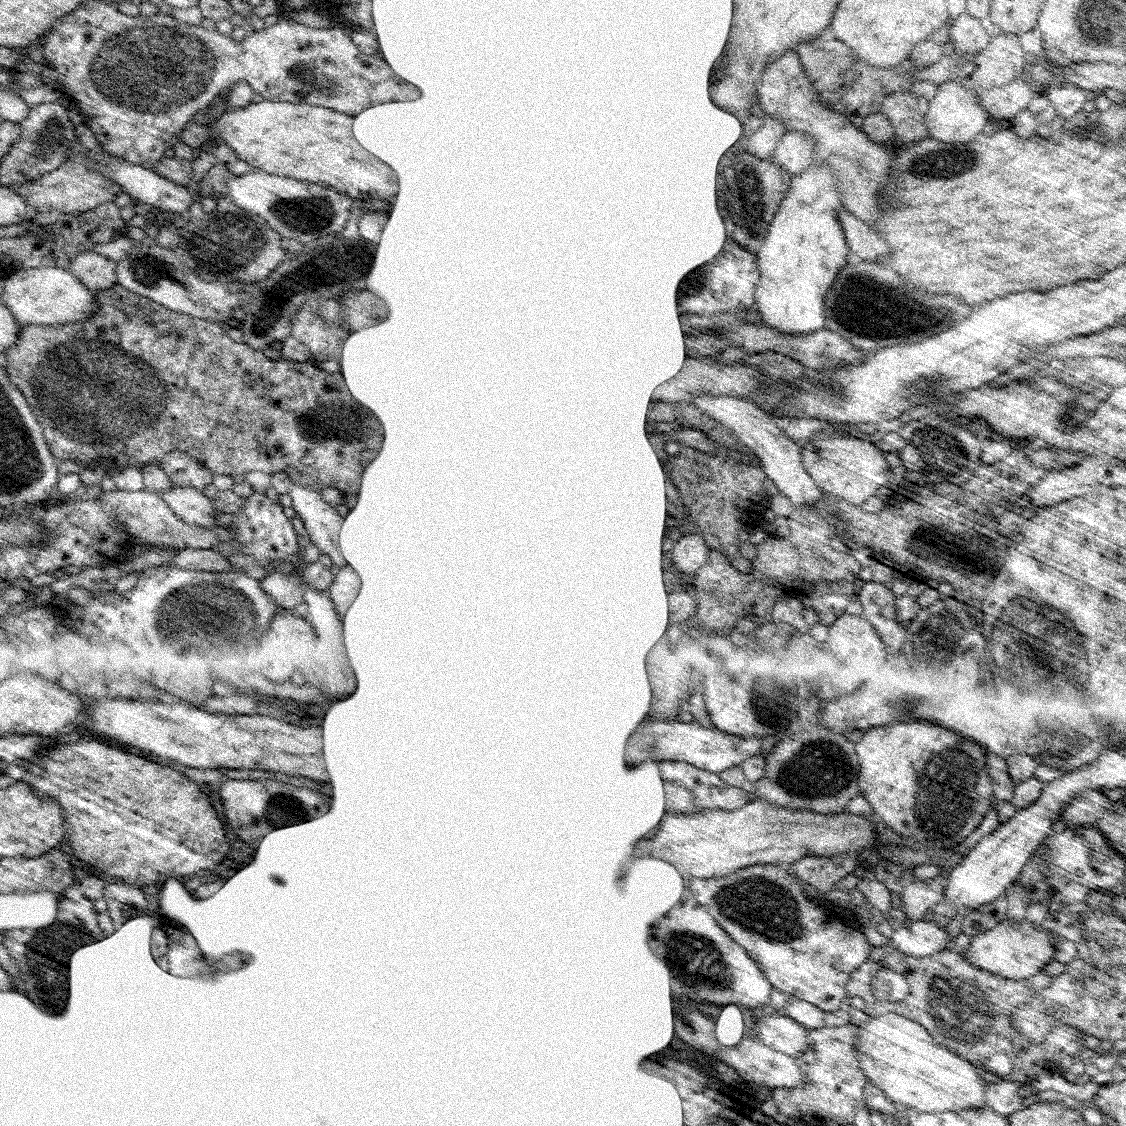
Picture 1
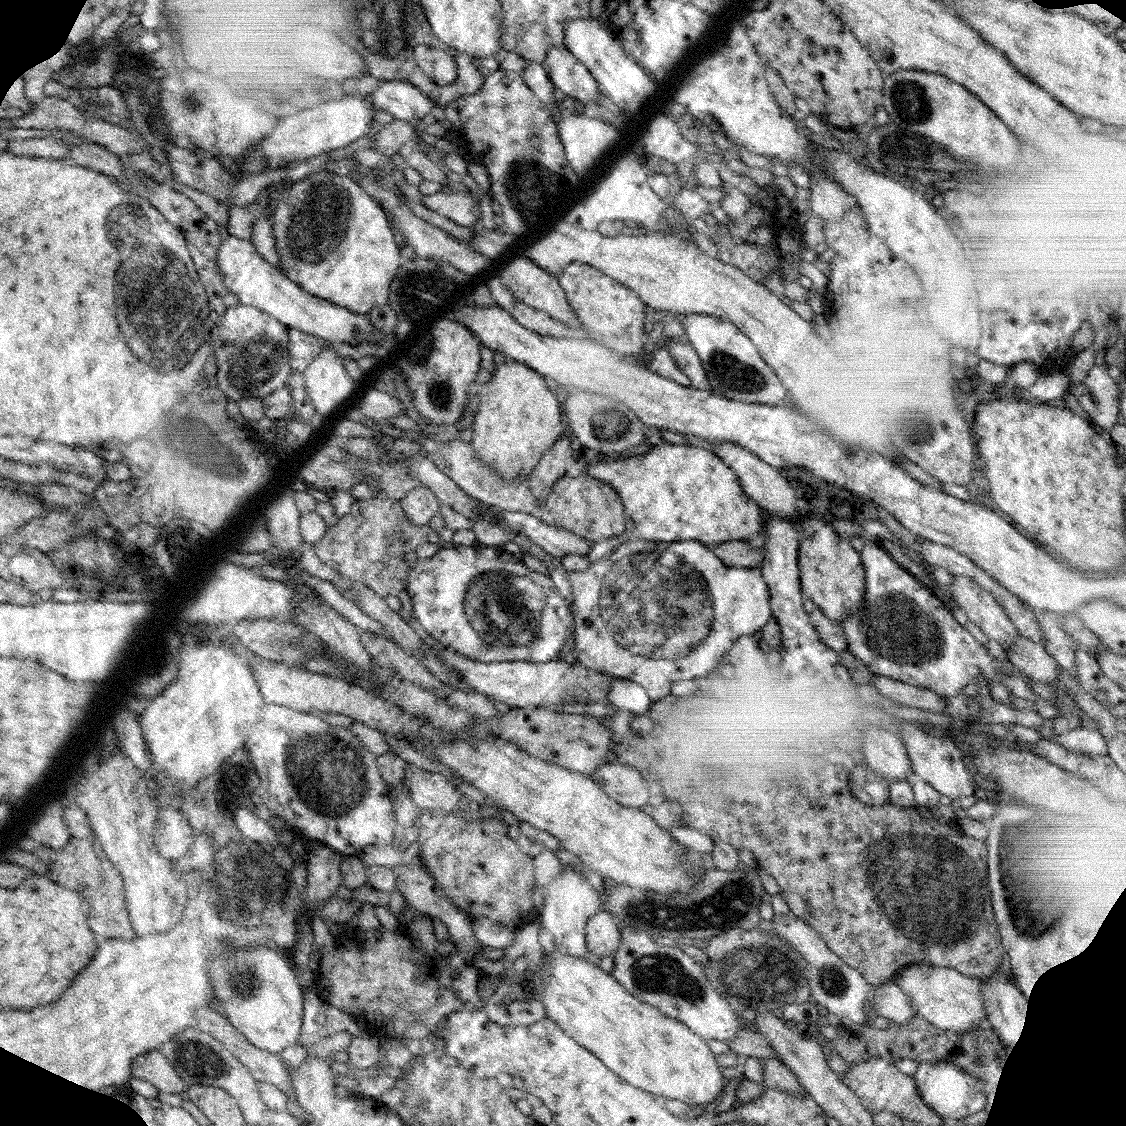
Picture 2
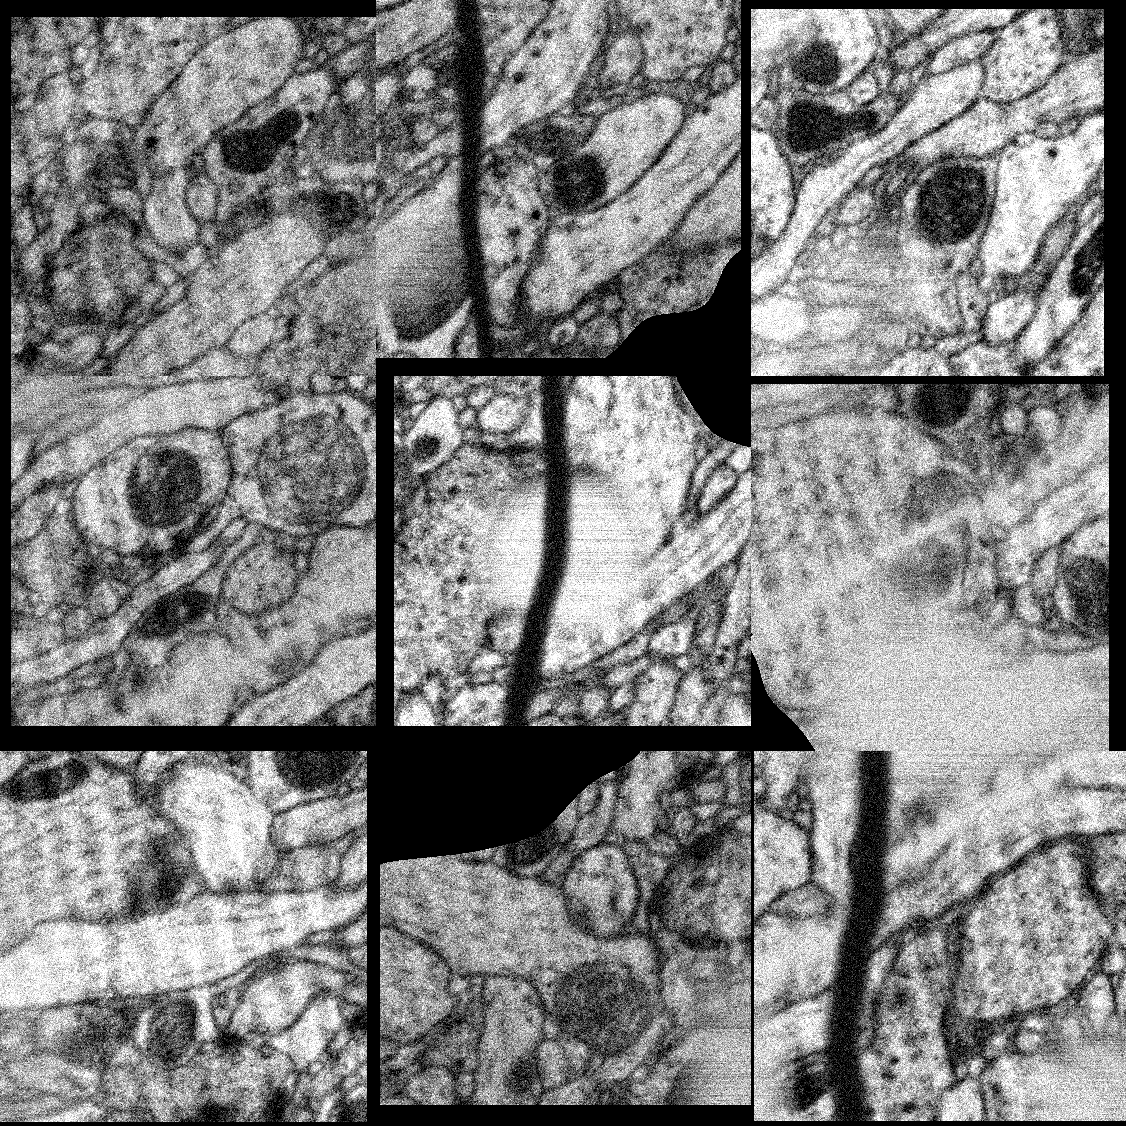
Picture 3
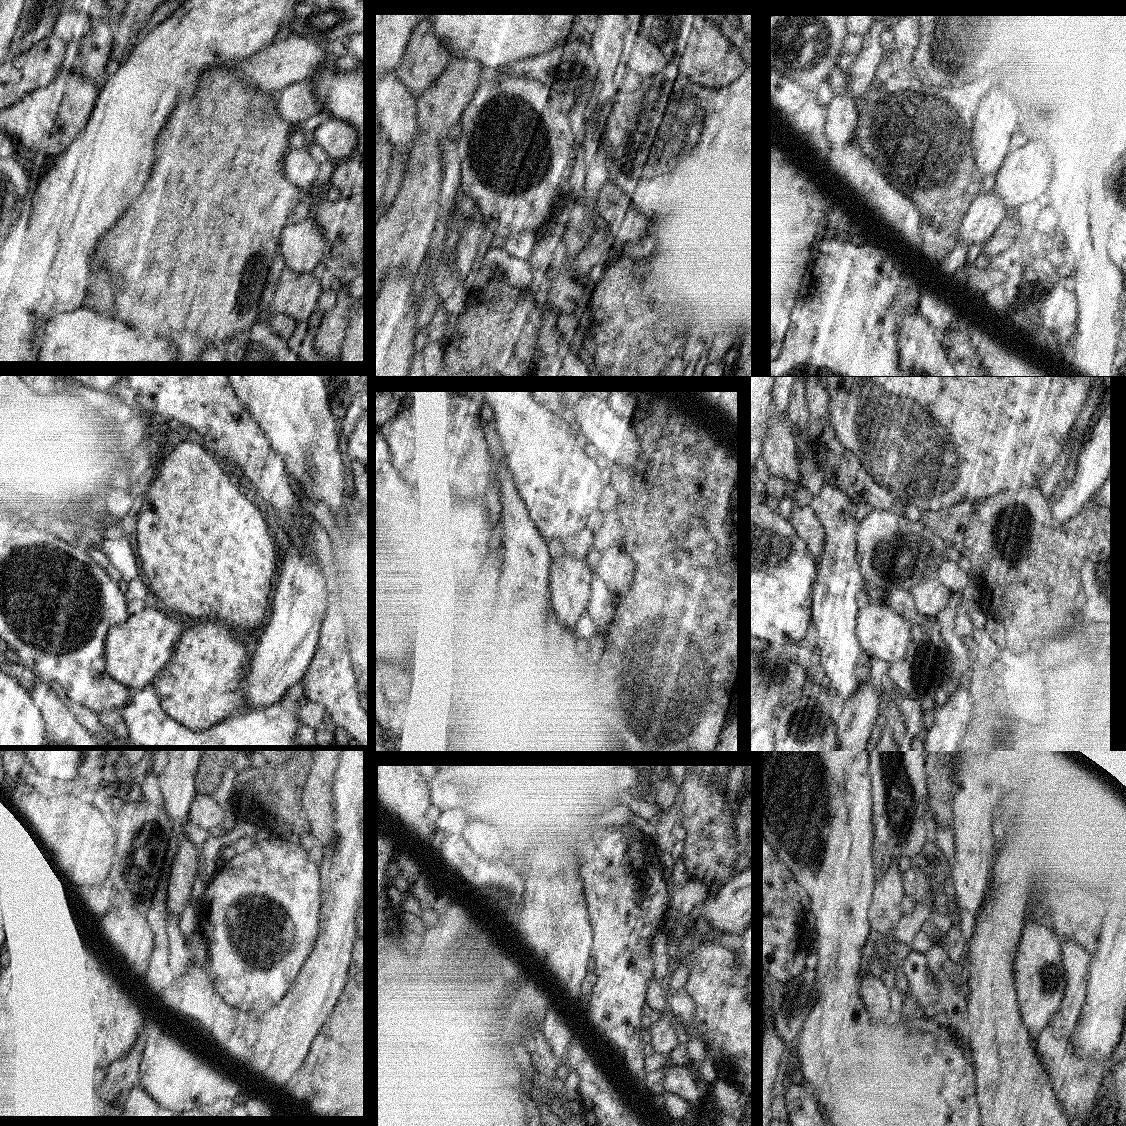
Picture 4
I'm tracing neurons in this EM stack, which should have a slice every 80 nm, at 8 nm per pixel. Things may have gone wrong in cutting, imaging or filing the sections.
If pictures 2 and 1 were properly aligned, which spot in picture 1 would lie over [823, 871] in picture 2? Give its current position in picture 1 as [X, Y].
[194, 369]

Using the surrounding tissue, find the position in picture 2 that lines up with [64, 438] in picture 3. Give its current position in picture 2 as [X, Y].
[410, 668]

